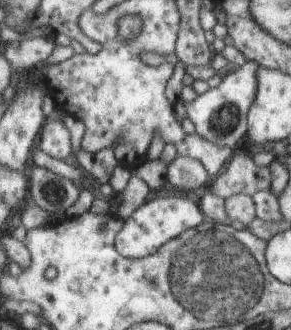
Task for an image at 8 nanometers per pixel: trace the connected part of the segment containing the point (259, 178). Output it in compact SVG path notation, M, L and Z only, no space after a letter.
M237 152L226 162L209 192L227 200L232 195L245 192L254 195L271 190L272 174L268 167L258 167L251 154Z

